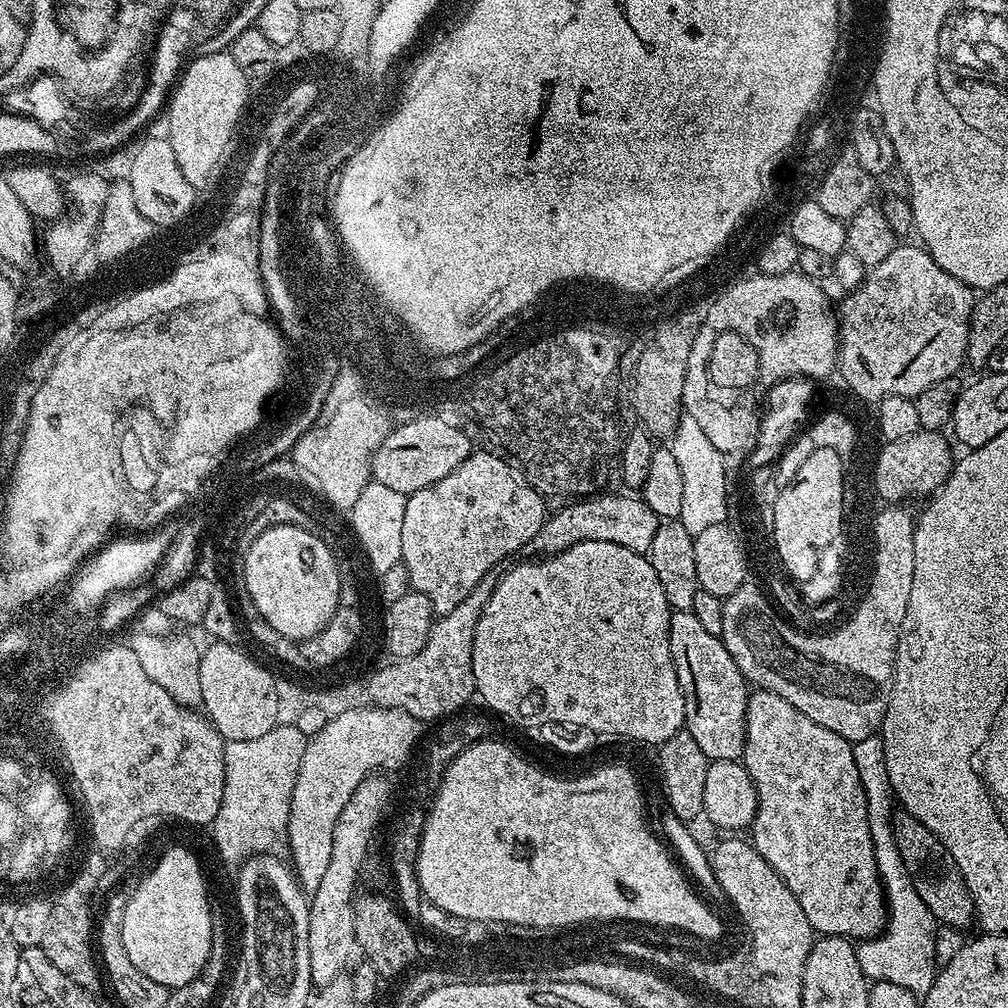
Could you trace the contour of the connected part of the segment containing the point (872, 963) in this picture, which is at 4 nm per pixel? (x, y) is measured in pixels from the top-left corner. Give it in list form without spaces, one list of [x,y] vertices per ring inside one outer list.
[[[879,735],[862,738],[862,742],[852,745],[852,753],[854,766],[858,766],[858,778],[862,778],[862,790],[866,794],[870,838],[874,842],[874,862],[880,875],[880,883],[884,886],[884,898],[888,906],[888,922],[884,931],[871,940],[859,941],[855,945],[856,957],[869,981],[894,982],[894,986],[923,994],[930,990],[938,971],[934,954],[938,921],[915,890],[914,882],[911,881],[898,847],[895,846],[892,833],[892,783],[888,781],[886,774],[886,752]]]

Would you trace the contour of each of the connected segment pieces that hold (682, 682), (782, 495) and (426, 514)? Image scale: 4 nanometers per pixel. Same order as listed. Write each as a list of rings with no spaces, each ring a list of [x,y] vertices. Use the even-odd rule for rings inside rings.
[[[691,610],[673,611],[670,618],[670,654],[684,699],[684,728],[698,742],[702,754],[713,760],[740,760],[746,742],[746,706],[750,685],[730,658],[724,641],[709,634]]]
[[[826,448],[814,450],[798,474],[784,488],[779,489],[774,502],[774,542],[778,558],[787,561],[791,573],[805,577],[812,572],[816,548],[836,533],[840,516],[840,464],[834,451]]]
[[[473,450],[458,470],[450,470],[450,474],[434,482],[434,486],[411,493],[405,502],[401,561],[409,572],[411,591],[426,594],[437,617],[454,610],[482,578],[490,575],[495,564],[514,555],[523,544],[524,547],[531,545],[534,534],[538,534],[546,519],[545,497],[532,489],[519,467],[495,451],[487,451]]]

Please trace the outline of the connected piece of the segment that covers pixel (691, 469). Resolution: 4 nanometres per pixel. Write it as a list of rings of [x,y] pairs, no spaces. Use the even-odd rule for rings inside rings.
[[[687,414],[681,415],[676,425],[674,435],[670,440],[670,447],[682,470],[682,510],[679,521],[691,536],[702,534],[710,526],[718,526],[727,521],[727,504],[730,495],[728,488],[728,472],[724,469],[725,453],[718,450],[718,446],[710,443],[710,438],[702,431],[702,426],[694,422]]]

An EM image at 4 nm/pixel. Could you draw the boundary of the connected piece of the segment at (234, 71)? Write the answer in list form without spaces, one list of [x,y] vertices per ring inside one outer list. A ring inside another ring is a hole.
[[[231,51],[197,55],[195,59],[183,69],[166,104],[166,138],[170,146],[174,146],[174,158],[178,158],[182,175],[190,183],[208,176],[218,150],[230,135],[234,113],[241,112],[240,108],[247,104],[247,78],[238,70],[238,62],[234,62]]]

